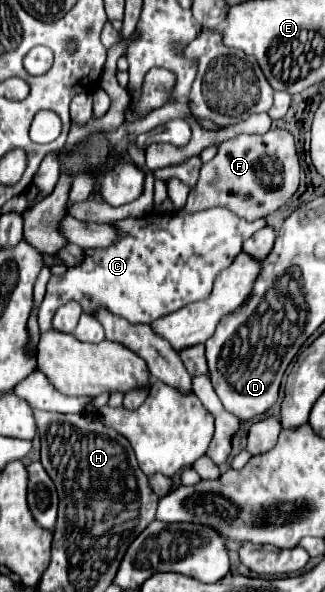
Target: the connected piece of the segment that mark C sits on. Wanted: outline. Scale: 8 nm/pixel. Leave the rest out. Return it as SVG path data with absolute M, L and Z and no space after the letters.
M214 206L210 210L200 210L194 214L148 212L142 218L124 218L118 222L110 222L110 226L114 226L114 230L118 234L116 242L112 242L106 248L84 250L86 258L78 266L68 268L62 276L52 276L48 280L46 296L44 296L44 302L38 312L40 334L50 330L54 312L68 300L76 300L82 304L86 302L88 314L96 314L96 310L104 308L104 310L112 312L114 316L126 318L130 324L152 324L154 320L168 316L192 302L206 300L210 296L214 278L224 268L228 268L234 262L234 258L242 252L242 242L248 240L256 230L264 228L266 222L262 218L248 222L248 220L236 216L234 212L226 210L224 206Z

